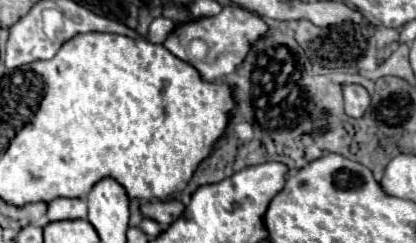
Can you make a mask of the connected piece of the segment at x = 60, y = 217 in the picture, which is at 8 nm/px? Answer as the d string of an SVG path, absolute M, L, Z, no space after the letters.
M58 197L48 203L48 219L50 221L66 221L66 219L86 219L88 207L84 199L66 199Z

